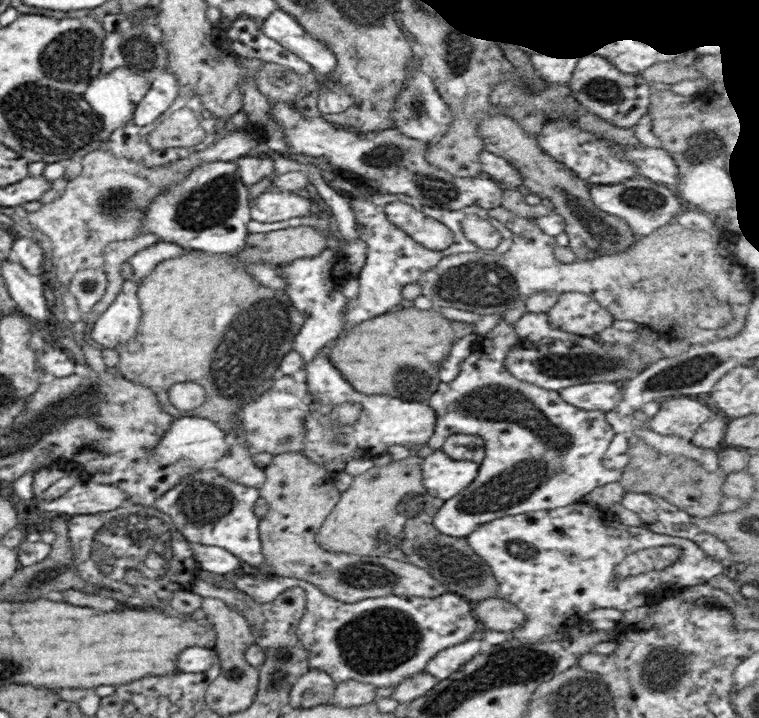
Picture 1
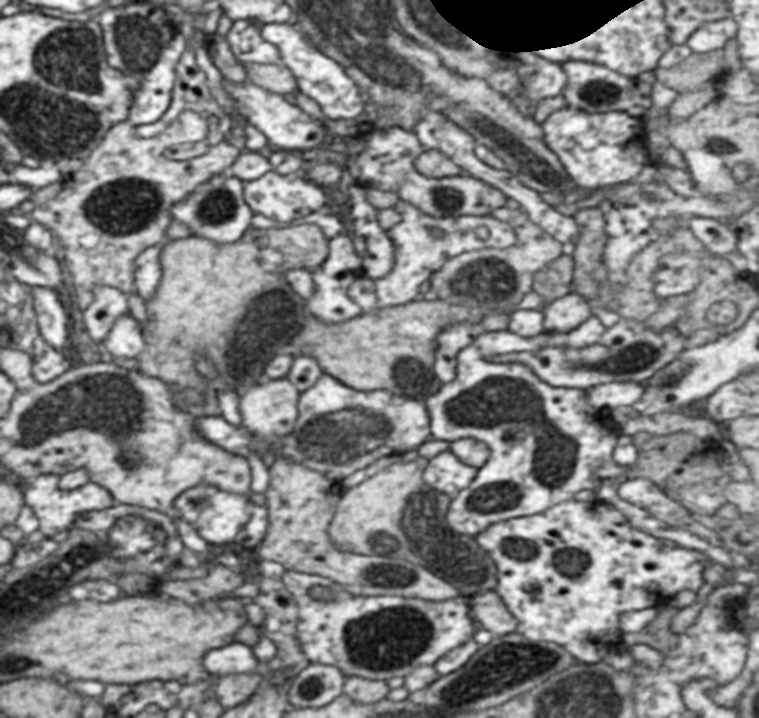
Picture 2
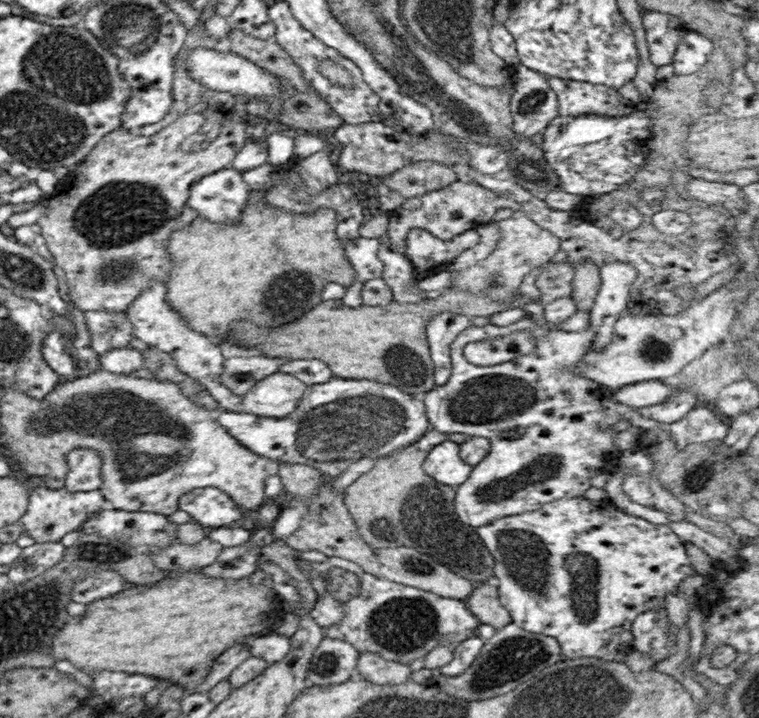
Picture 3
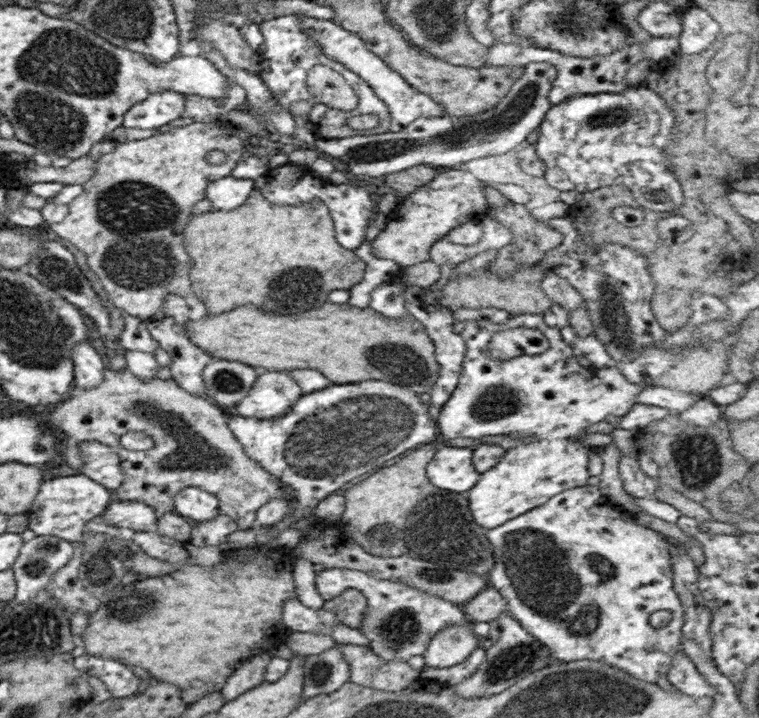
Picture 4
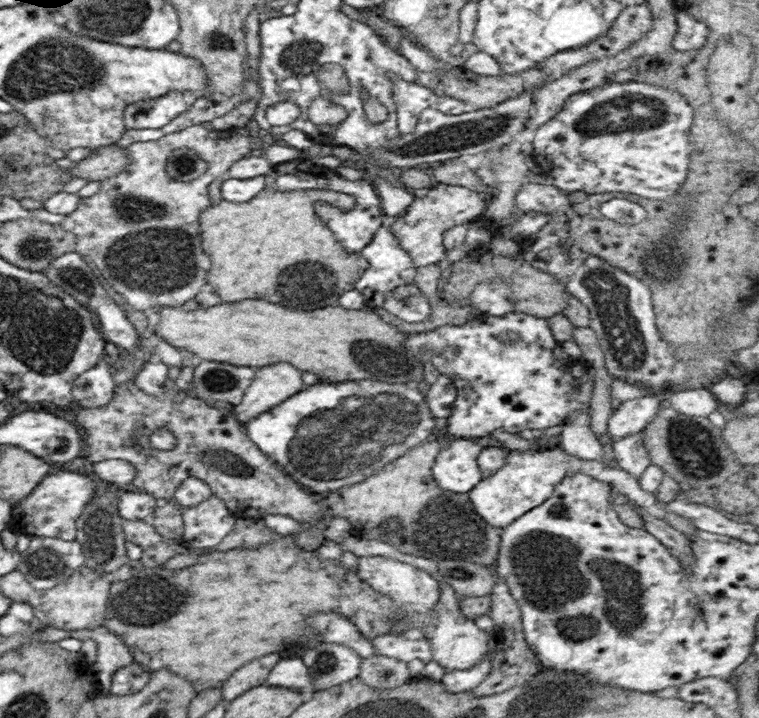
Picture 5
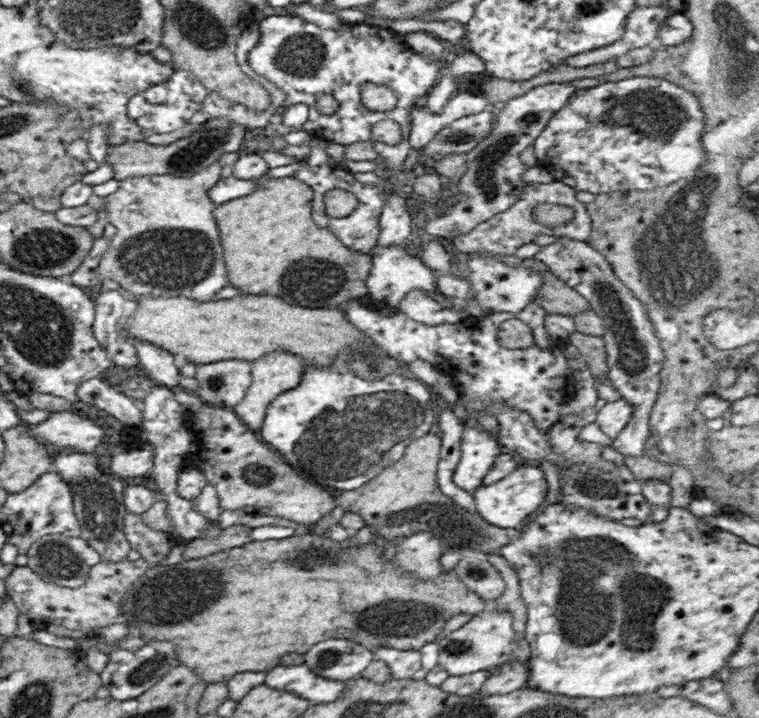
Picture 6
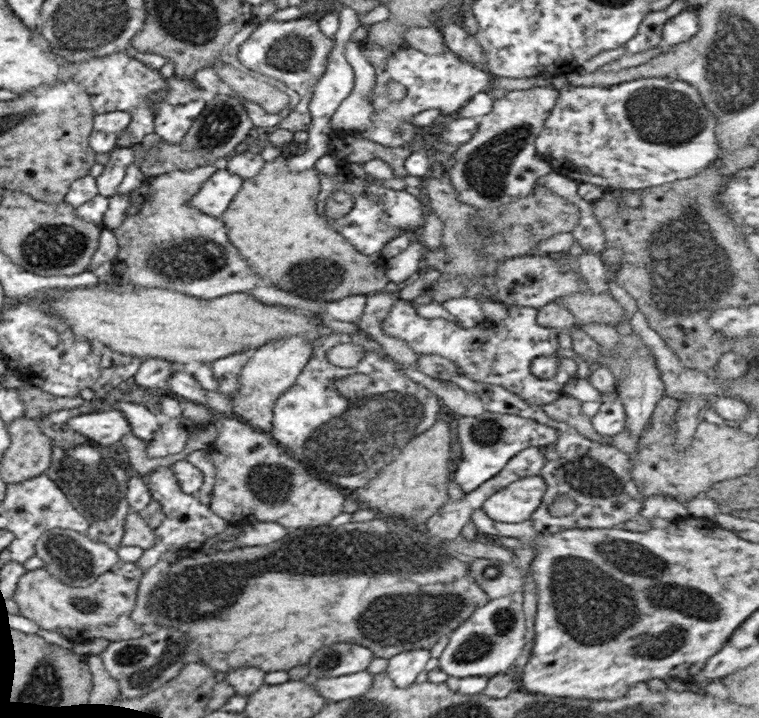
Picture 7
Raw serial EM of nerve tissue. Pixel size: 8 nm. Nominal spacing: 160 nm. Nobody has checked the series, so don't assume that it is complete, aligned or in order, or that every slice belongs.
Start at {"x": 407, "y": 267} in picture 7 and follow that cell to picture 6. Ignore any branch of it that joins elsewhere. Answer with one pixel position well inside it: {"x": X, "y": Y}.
{"x": 493, "y": 182}

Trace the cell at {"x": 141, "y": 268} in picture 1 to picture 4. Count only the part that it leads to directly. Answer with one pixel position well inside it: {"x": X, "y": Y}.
{"x": 168, "y": 329}

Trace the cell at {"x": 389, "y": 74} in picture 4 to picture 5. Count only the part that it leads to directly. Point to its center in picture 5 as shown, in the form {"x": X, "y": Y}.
{"x": 409, "y": 99}

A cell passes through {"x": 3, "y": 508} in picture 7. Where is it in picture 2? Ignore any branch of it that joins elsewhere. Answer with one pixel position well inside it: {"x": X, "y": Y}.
{"x": 56, "y": 510}

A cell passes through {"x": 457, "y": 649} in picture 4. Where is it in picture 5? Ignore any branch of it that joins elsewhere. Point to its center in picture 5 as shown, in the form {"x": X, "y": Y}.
{"x": 456, "y": 643}

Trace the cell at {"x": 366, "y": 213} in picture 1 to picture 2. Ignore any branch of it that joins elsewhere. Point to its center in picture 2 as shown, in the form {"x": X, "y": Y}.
{"x": 417, "y": 254}

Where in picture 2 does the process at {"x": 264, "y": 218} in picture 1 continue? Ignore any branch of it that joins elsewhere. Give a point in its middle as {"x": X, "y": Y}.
{"x": 286, "y": 199}

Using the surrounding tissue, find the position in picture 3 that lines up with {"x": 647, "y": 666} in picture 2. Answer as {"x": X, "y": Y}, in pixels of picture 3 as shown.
{"x": 639, "y": 661}

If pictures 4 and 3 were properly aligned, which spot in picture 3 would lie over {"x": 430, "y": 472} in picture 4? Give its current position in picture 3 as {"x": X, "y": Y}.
{"x": 426, "y": 464}

